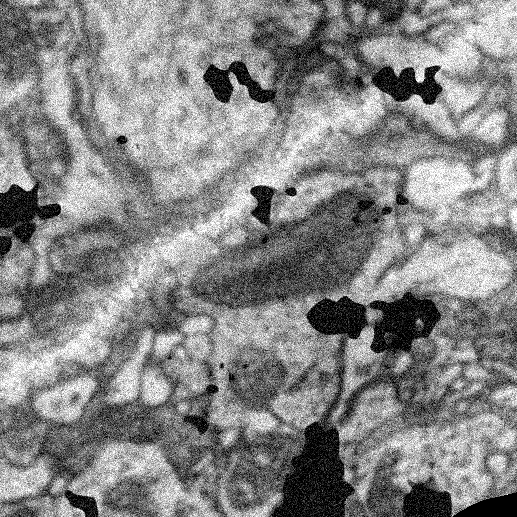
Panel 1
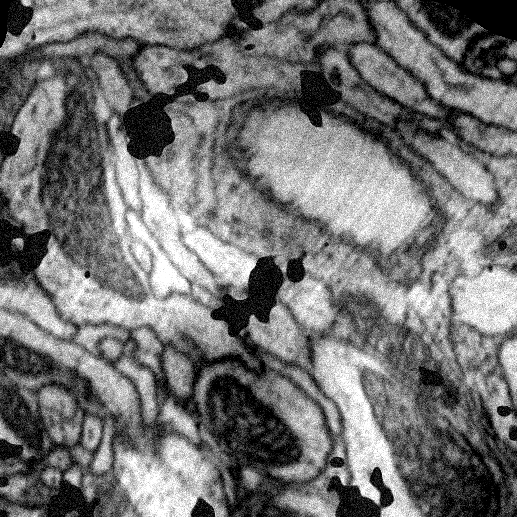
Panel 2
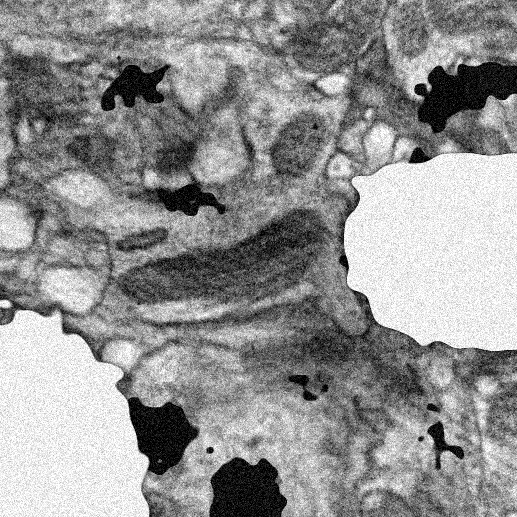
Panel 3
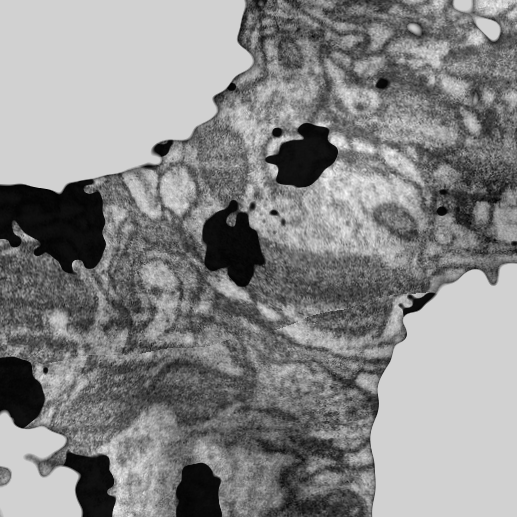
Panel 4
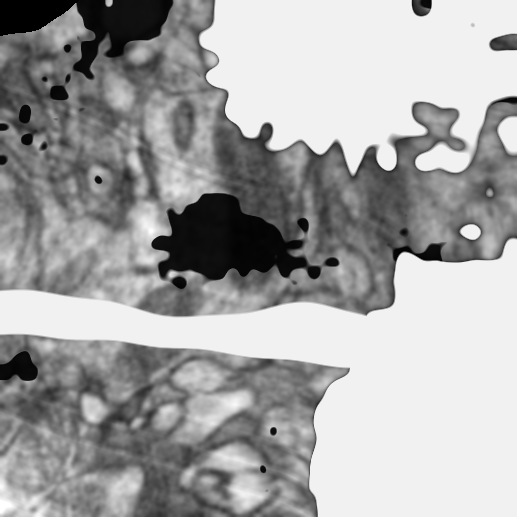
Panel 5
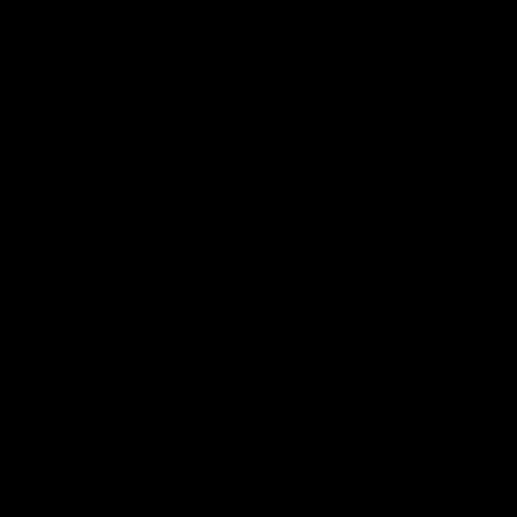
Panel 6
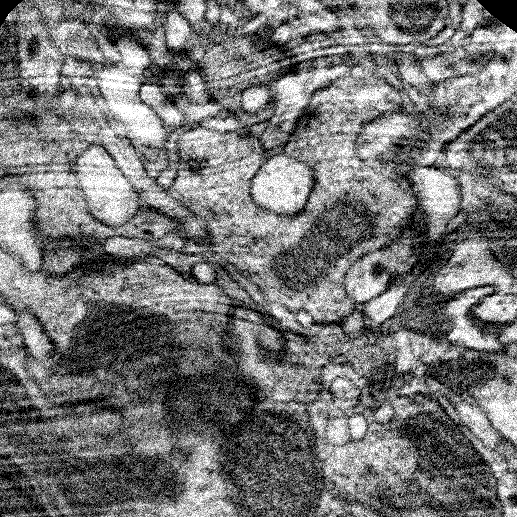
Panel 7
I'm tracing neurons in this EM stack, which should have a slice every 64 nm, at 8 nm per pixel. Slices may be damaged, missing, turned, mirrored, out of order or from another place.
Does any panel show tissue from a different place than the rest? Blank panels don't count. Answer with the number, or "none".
2

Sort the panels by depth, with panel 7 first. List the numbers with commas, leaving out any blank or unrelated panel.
7, 4, 5, 3, 1

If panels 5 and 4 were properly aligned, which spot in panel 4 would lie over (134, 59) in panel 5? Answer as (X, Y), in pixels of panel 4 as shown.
(479, 208)

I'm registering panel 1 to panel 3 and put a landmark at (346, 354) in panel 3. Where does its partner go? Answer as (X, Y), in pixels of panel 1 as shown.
(129, 209)

